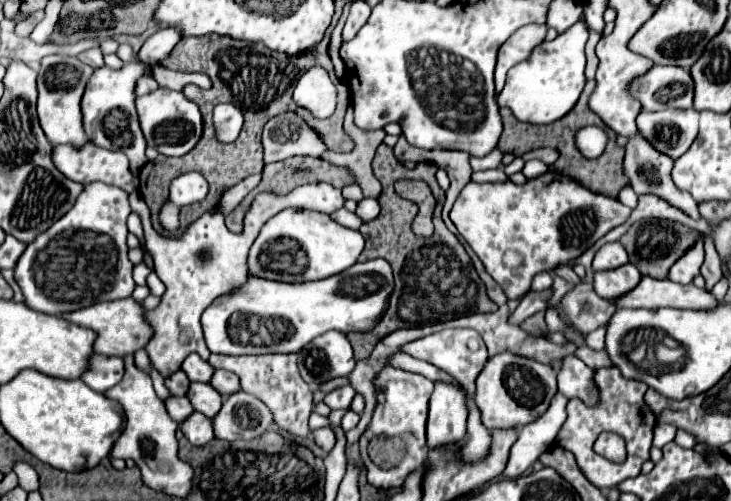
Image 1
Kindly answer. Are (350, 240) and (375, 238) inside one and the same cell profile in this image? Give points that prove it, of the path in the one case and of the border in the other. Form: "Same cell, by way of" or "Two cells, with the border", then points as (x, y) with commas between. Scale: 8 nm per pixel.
Two cells, with the border (358, 262), (358, 257), (362, 254), (362, 251), (365, 247), (365, 239), (364, 236), (360, 233), (360, 230)

